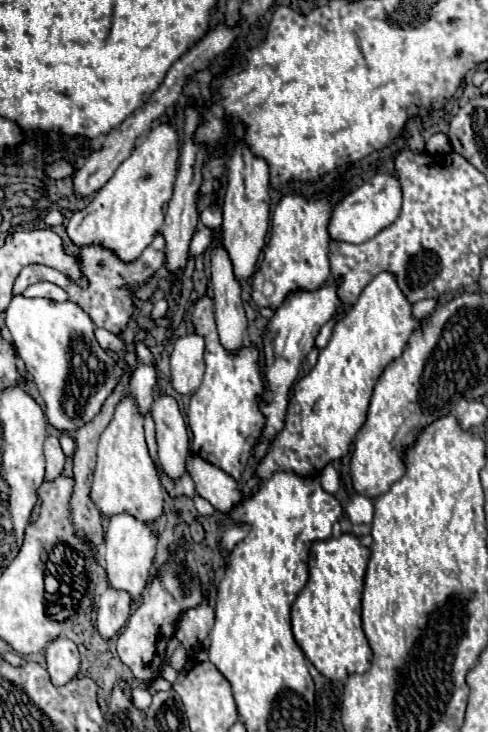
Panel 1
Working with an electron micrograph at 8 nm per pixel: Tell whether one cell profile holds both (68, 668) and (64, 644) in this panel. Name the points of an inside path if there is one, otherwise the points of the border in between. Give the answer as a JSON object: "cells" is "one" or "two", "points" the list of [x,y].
{"cells":"one","points":[[67,656]]}

